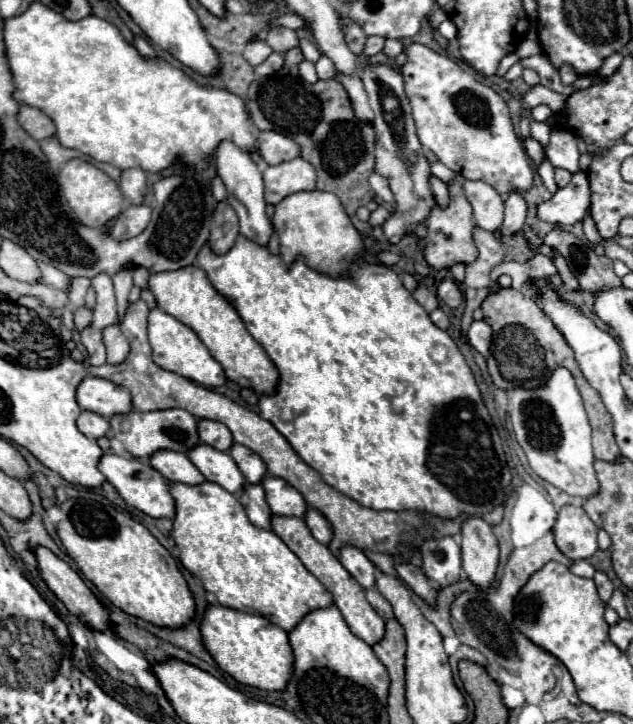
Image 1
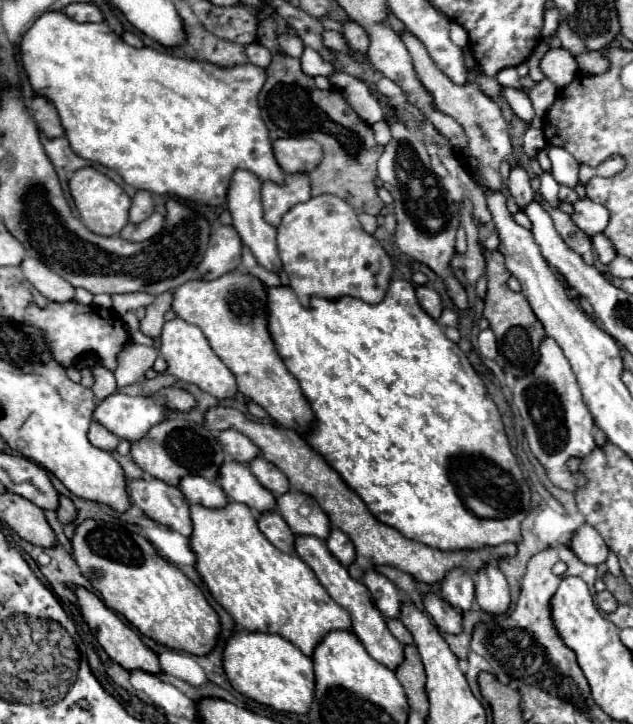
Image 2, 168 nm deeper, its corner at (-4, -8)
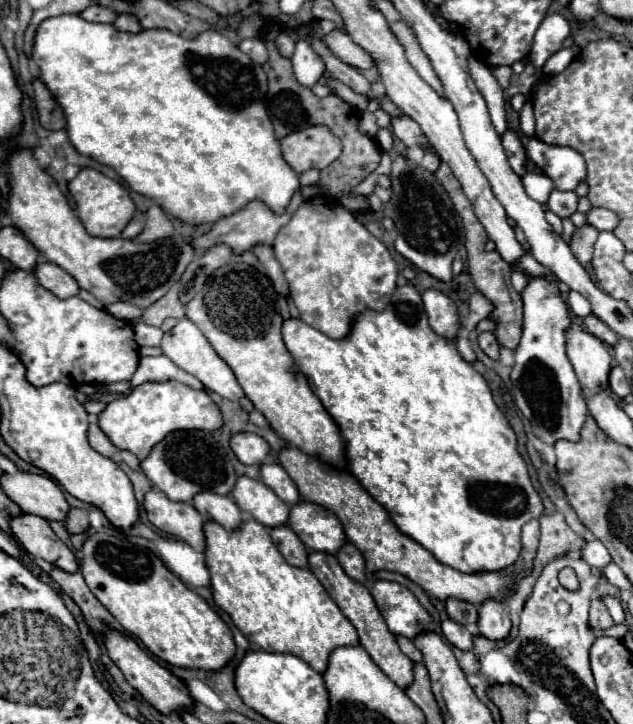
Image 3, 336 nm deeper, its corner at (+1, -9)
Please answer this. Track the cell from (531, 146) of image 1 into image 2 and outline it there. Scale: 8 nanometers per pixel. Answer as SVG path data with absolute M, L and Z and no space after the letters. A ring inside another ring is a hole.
M543 172L541 176L539 176L539 180L541 180L541 194L547 198L547 202L551 204L551 206L559 206L559 200L557 200L557 192L559 192L559 184L555 182L555 178L549 174L549 172Z

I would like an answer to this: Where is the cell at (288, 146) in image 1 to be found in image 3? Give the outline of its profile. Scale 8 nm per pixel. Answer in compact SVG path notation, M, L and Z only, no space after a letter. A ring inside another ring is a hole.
M312 125L290 133L280 143L284 159L296 173L304 173L312 167L324 169L342 153L340 139L326 125Z

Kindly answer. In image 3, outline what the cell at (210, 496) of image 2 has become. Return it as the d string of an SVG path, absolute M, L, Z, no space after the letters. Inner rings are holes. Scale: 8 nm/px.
M198 493L198 497L194 497L192 505L206 521L216 521L218 525L222 525L228 531L234 531L244 523L242 511L230 497L222 497L222 495L214 495L214 493Z

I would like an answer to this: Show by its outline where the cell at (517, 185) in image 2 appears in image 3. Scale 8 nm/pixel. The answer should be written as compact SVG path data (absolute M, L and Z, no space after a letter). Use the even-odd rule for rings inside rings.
M506 129L502 135L502 147L508 155L508 161L512 165L512 169L522 177L528 171L528 163L526 163L526 151L522 147L522 141L518 137L518 133L514 129Z

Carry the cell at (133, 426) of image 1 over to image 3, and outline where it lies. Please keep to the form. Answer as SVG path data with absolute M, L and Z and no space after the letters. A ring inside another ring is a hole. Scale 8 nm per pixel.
M178 431L170 433L164 441L160 441L152 453L142 461L142 473L172 501L192 503L194 495L202 491L212 491L216 495L230 495L236 485L236 469L228 455L224 461L214 435L204 431Z

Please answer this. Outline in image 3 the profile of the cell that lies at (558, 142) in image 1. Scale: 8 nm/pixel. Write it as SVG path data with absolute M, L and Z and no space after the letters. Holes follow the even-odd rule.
M532 137L528 143L528 157L538 169L544 171L544 175L552 179L554 187L560 191L572 191L586 181L586 161L570 147L546 145Z

